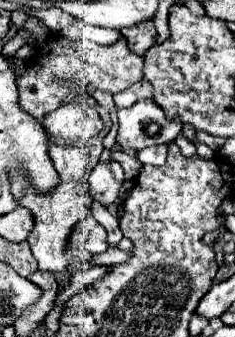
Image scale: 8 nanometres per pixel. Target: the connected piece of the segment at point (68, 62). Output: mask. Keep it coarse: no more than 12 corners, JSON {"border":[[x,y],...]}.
{"border":[[50,34],[18,80],[36,120],[66,88],[114,96],[142,80],[144,58],[124,36],[108,46]]}

